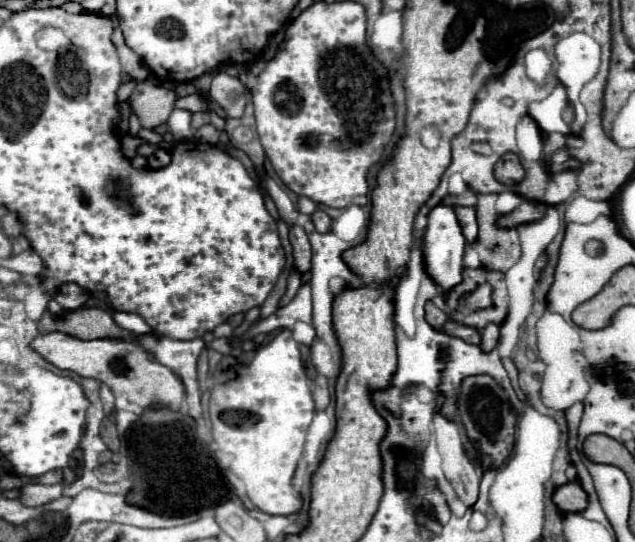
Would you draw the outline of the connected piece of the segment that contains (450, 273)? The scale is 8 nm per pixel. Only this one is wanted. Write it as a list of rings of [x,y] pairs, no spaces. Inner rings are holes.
[[[439,203],[437,207],[431,209],[423,243],[425,243],[425,247],[423,247],[425,269],[429,271],[429,275],[433,275],[433,279],[437,279],[437,283],[441,283],[443,291],[447,293],[453,285],[461,283],[463,253],[465,253],[465,243],[467,243],[465,237],[463,237],[463,229],[461,229],[461,225],[459,225],[459,221],[457,221],[455,207],[453,207],[453,205]]]

